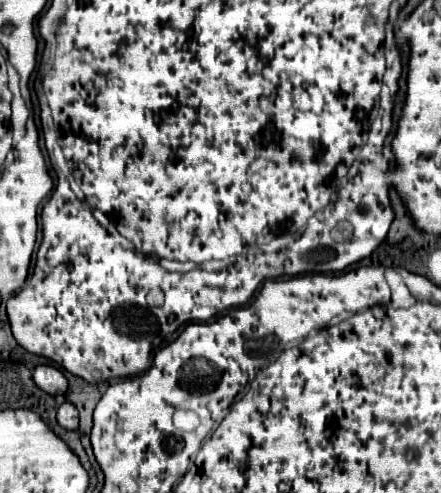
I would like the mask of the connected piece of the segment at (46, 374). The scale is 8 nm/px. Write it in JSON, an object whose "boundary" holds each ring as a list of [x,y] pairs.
{"boundary":[[[49,364],[37,366],[35,372],[33,372],[33,380],[35,380],[35,384],[43,392],[47,392],[51,396],[57,396],[57,394],[65,394],[67,392],[67,378],[55,366],[49,366]]]}

